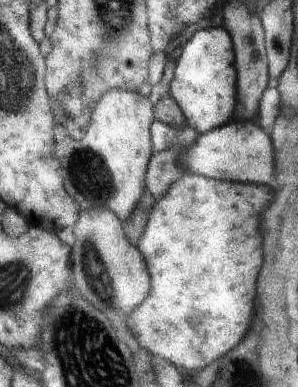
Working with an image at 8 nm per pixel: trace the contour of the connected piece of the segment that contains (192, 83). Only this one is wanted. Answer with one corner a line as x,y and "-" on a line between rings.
206,27
197,31
184,46
176,63
171,94
180,102
188,124
200,134
219,130
232,122
239,96
239,70
236,43
224,27

